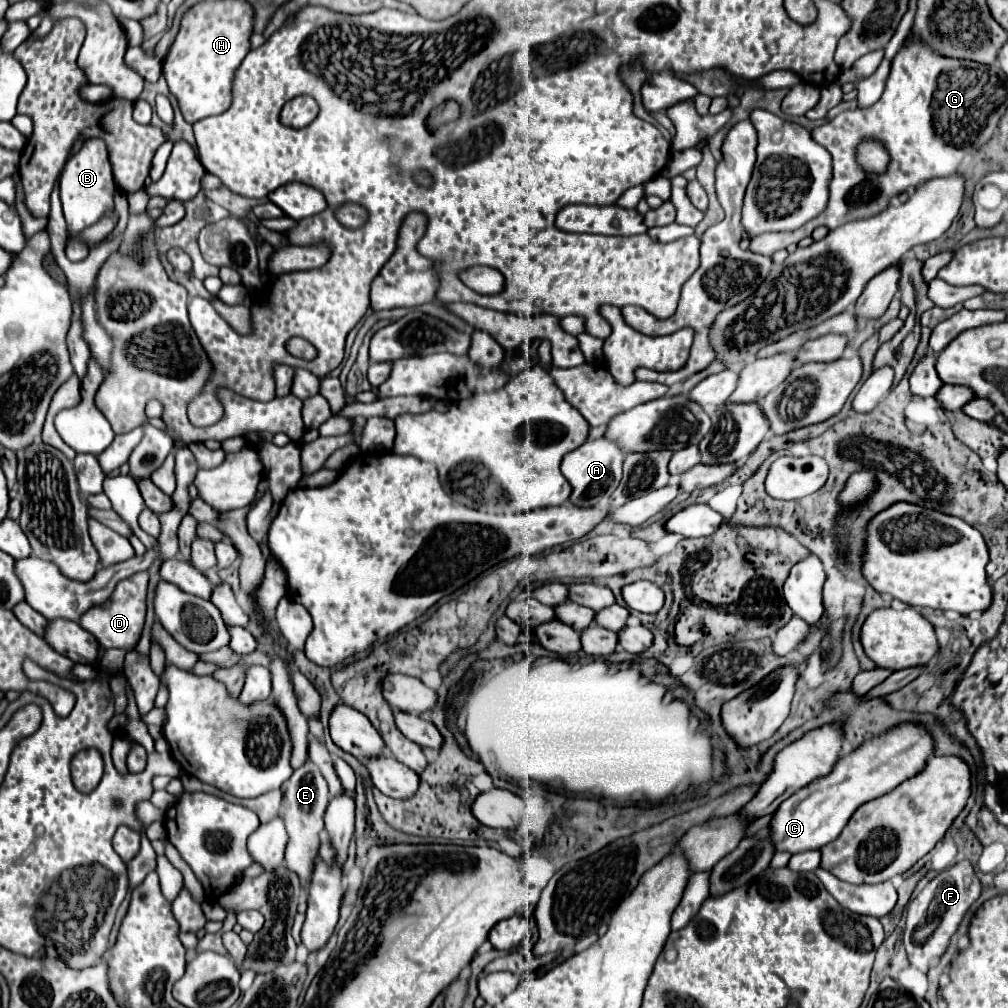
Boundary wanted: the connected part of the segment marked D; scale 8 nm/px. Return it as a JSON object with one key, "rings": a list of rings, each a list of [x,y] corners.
{"rings":[[[148,571],[134,573],[132,577],[120,581],[116,587],[118,589],[112,593],[112,601],[108,601],[108,605],[100,605],[100,609],[92,609],[92,613],[84,613],[84,621],[80,621],[80,627],[92,633],[104,649],[110,649],[110,647],[132,649],[144,627]]]}

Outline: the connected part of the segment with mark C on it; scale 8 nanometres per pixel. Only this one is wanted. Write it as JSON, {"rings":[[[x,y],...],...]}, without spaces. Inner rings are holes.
{"rings":[[[900,725],[886,735],[866,741],[862,747],[842,757],[828,775],[814,779],[774,811],[770,821],[770,843],[774,845],[774,851],[796,855],[836,841],[852,813],[862,803],[876,799],[892,791],[892,787],[900,785],[902,781],[914,777],[918,771],[922,771],[930,753],[932,739],[928,731],[918,725]]]}

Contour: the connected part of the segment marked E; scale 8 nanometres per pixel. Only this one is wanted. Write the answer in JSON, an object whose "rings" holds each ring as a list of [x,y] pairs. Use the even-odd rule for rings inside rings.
{"rings":[[[306,761],[284,783],[282,791],[284,791],[284,797],[282,797],[284,823],[290,837],[286,847],[286,867],[300,875],[302,887],[306,889],[308,877],[312,873],[312,853],[316,853],[316,845],[320,843],[320,831],[324,827],[324,811],[328,805],[328,783],[316,765],[312,761]]]}

